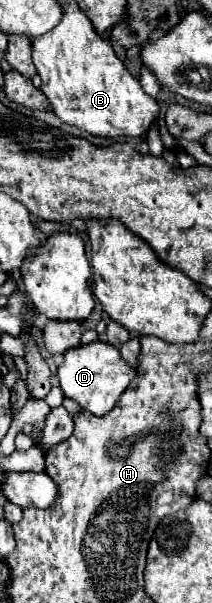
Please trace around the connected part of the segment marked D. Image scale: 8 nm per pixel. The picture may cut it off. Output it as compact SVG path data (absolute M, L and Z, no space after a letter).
M102 341L68 349L64 353L62 365L58 367L58 383L64 391L64 397L76 401L84 411L90 411L92 415L108 413L116 405L120 393L128 387L134 375L136 369L122 359L120 351L114 345Z

